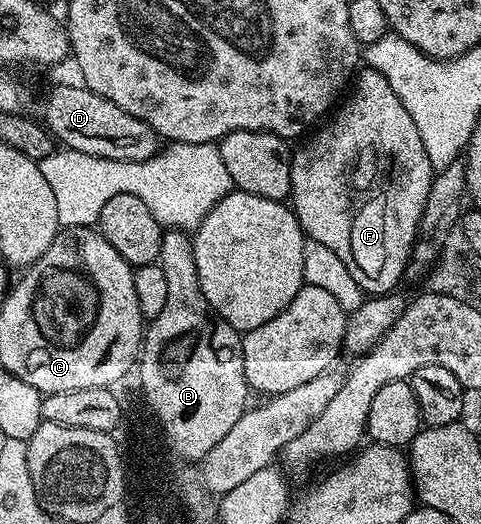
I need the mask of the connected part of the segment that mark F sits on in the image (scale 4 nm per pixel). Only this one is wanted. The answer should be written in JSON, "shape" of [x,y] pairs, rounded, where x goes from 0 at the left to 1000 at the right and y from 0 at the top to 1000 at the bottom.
{"shape":[[[761,128],[742,141],[734,162],[726,172],[726,177],[730,176],[728,187],[719,195],[713,191],[692,210],[684,229],[642,256],[642,261],[647,260],[644,269],[630,267],[626,271],[630,277],[622,284],[609,286],[603,303],[601,382],[607,385],[607,397],[620,414],[620,424],[628,429],[630,447],[642,458],[674,464],[674,471],[686,473],[705,490],[707,502],[715,502],[723,510],[723,519],[730,521],[732,532],[740,532],[740,540],[753,550],[755,561],[800,563],[821,557],[830,550],[827,534],[840,525],[846,527],[848,508],[861,481],[861,464],[873,450],[869,427],[877,416],[881,387],[890,380],[890,365],[906,324],[890,311],[890,288],[881,288],[881,273],[873,273],[873,250],[865,250],[865,235],[857,235],[857,219],[848,219],[848,212],[840,212],[840,197],[832,197],[823,174],[815,174],[815,166],[807,160],[807,151],[798,151],[798,143],[790,143],[790,135]]]}

